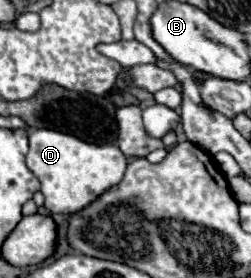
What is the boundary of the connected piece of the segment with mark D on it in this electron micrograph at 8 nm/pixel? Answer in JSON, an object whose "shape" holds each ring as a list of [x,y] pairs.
{"shape":[[[42,128],[30,132],[30,150],[26,154],[26,164],[42,184],[40,192],[46,198],[44,206],[52,214],[76,214],[78,210],[90,206],[94,198],[118,186],[126,172],[128,160],[114,144],[86,144],[76,136]]]}

